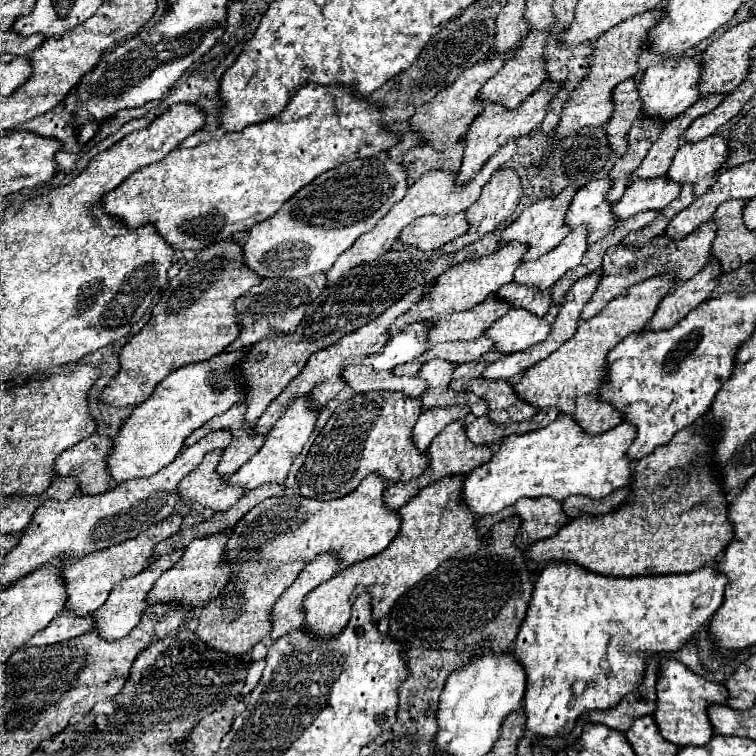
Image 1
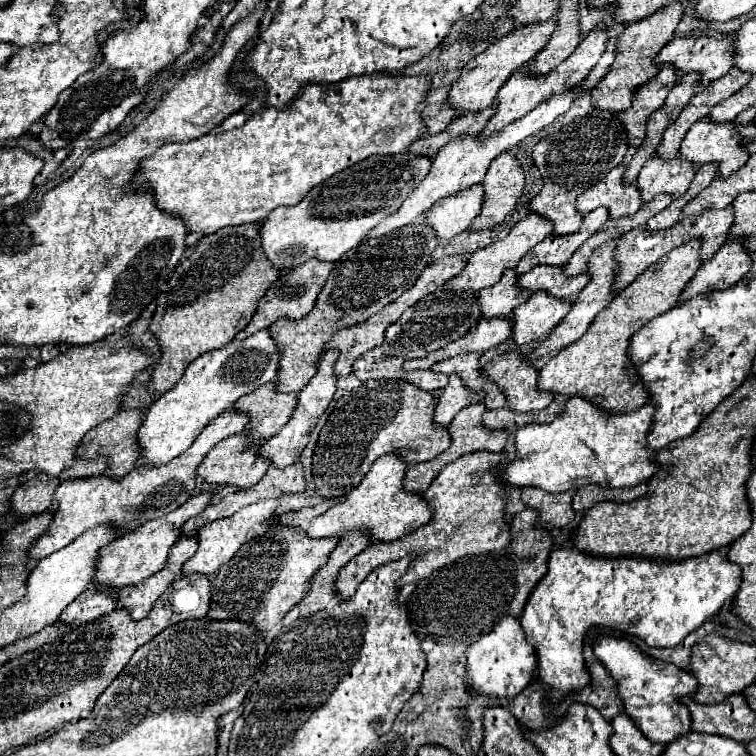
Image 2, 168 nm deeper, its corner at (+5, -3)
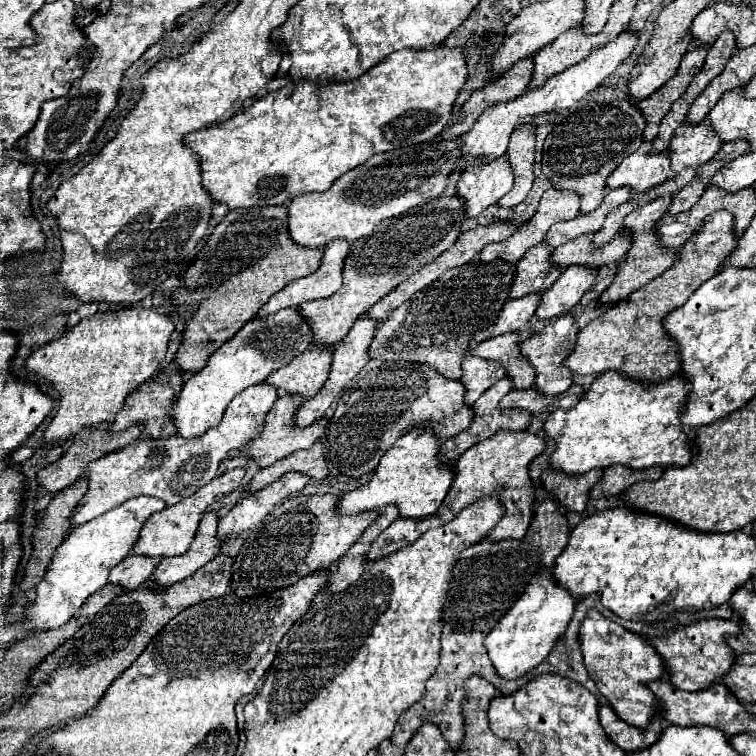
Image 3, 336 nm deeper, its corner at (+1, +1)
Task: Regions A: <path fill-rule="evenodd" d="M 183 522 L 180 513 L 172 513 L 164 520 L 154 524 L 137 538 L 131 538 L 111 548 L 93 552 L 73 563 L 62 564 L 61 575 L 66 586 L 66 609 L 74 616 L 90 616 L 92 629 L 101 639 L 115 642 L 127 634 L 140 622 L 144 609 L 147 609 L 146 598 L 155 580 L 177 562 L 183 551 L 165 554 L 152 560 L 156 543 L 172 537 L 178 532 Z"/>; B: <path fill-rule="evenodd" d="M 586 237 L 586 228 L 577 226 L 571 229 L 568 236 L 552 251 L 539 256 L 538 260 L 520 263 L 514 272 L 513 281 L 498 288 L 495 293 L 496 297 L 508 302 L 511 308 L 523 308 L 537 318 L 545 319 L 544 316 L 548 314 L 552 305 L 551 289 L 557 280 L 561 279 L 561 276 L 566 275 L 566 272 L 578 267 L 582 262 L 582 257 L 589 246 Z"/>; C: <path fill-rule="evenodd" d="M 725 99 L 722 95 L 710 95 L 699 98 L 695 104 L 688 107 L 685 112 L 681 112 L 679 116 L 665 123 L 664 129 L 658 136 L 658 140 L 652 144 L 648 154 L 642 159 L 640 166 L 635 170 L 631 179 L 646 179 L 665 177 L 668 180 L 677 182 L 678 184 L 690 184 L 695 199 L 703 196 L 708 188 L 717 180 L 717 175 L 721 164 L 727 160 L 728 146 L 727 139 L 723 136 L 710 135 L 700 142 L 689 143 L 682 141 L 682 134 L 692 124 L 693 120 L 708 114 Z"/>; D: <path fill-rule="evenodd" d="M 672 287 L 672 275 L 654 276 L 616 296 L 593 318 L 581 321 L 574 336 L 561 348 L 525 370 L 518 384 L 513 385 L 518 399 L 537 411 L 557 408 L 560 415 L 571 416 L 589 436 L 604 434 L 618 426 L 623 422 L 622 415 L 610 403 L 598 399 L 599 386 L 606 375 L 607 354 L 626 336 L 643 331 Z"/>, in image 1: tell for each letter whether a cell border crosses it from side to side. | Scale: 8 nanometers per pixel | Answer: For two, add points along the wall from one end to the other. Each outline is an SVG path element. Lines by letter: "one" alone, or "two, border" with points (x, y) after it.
A: two, border (152, 560), (136, 575), (117, 582), (109, 590), (102, 605), (90, 616)
B: two, border (513, 281), (541, 290), (550, 289)
C: two, border (682, 142), (674, 153), (671, 164), (665, 171), (665, 176)
D: one

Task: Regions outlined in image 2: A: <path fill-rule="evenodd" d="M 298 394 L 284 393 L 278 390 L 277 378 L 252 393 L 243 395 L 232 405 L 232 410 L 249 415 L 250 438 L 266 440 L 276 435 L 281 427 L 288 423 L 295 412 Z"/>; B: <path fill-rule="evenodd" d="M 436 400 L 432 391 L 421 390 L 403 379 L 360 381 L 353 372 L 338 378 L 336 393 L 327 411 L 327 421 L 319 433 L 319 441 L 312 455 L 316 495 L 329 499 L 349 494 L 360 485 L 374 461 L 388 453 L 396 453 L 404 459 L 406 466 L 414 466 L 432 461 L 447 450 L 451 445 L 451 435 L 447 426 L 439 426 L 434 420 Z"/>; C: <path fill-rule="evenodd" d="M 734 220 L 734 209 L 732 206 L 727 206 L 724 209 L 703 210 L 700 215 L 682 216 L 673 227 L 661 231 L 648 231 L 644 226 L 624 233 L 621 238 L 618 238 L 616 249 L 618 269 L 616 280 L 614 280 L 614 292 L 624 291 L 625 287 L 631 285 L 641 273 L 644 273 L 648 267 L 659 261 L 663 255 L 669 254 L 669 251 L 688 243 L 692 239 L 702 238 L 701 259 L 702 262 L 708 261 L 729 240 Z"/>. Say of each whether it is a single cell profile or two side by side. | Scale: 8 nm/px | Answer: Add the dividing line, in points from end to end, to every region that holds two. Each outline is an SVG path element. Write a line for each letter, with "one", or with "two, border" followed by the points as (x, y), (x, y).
A: one
B: one
C: one

